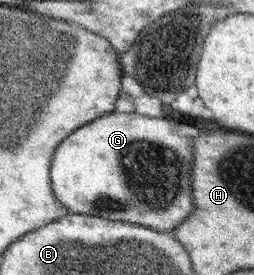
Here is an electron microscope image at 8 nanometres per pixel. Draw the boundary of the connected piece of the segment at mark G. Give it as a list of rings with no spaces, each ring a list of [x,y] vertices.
[[[111,111],[75,129],[73,133],[58,144],[53,156],[50,158],[50,185],[53,187],[54,197],[58,205],[66,208],[69,213],[96,216],[97,218],[121,222],[131,222],[139,226],[145,226],[151,230],[159,231],[159,233],[168,233],[191,212],[193,206],[190,189],[191,155],[190,138],[176,135],[175,130],[171,130],[168,120],[150,118],[133,111],[130,113]]]

